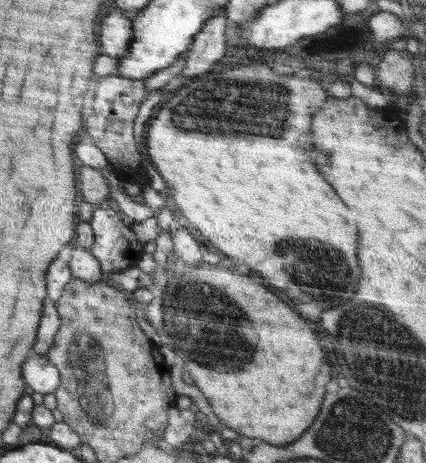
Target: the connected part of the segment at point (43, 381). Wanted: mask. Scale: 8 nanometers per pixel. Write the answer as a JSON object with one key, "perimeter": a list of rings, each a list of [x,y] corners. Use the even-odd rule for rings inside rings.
{"perimeter":[[[45,355],[31,357],[23,363],[25,383],[37,393],[53,393],[60,384],[60,373]]]}

